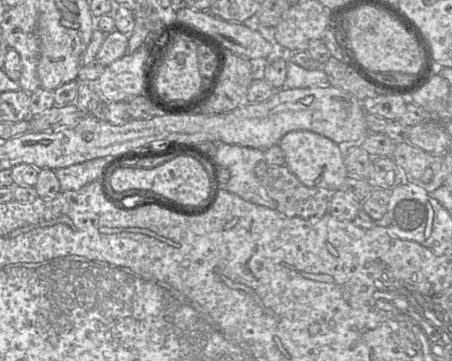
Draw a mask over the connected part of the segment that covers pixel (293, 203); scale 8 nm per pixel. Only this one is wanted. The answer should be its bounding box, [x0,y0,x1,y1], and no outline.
[254,161,335,219]

